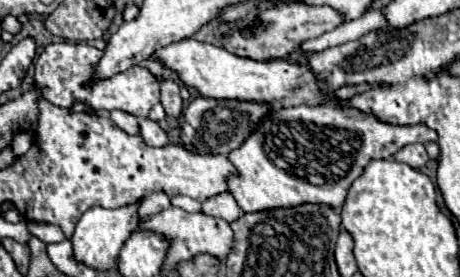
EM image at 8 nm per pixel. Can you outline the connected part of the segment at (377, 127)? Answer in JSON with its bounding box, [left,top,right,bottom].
[227,106,437,212]

